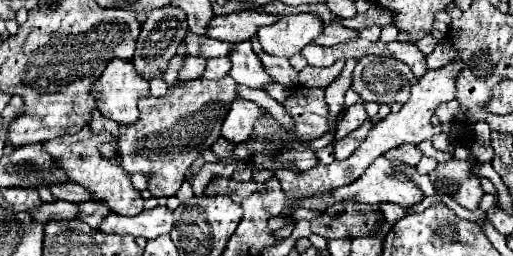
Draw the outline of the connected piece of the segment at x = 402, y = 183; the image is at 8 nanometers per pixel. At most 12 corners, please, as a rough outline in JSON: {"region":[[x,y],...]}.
{"region":[[384,156],[348,188],[304,200],[304,208],[324,210],[332,200],[410,208],[424,200],[404,174],[404,164]]}

